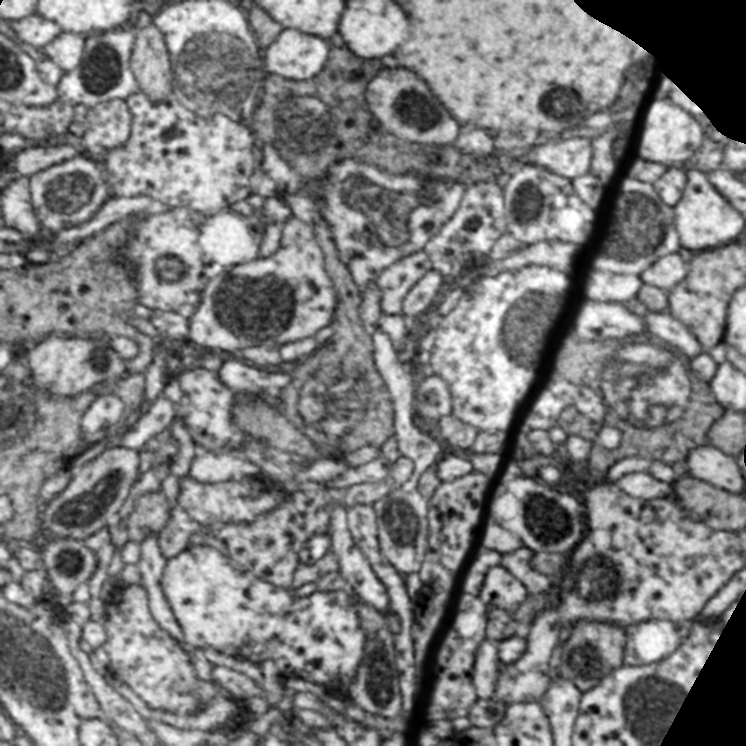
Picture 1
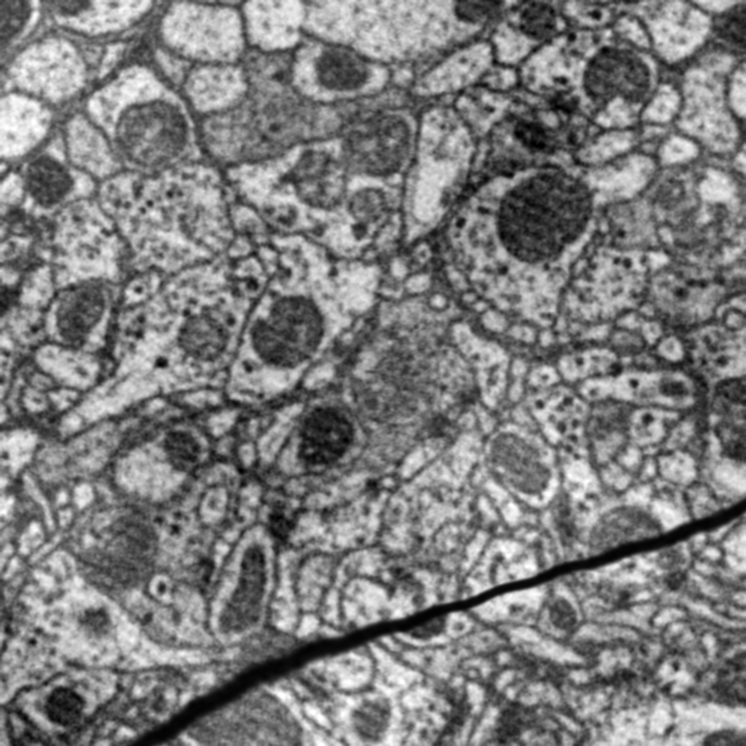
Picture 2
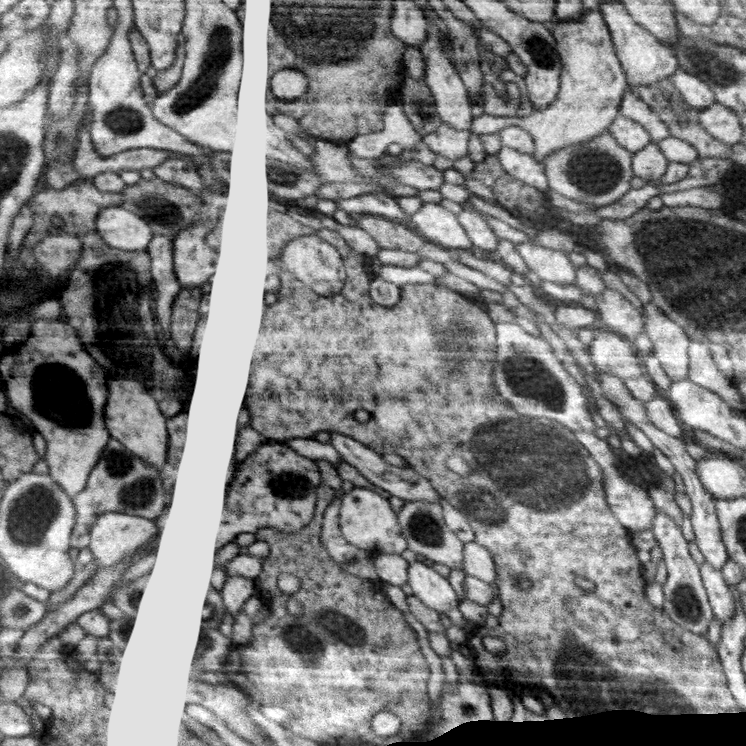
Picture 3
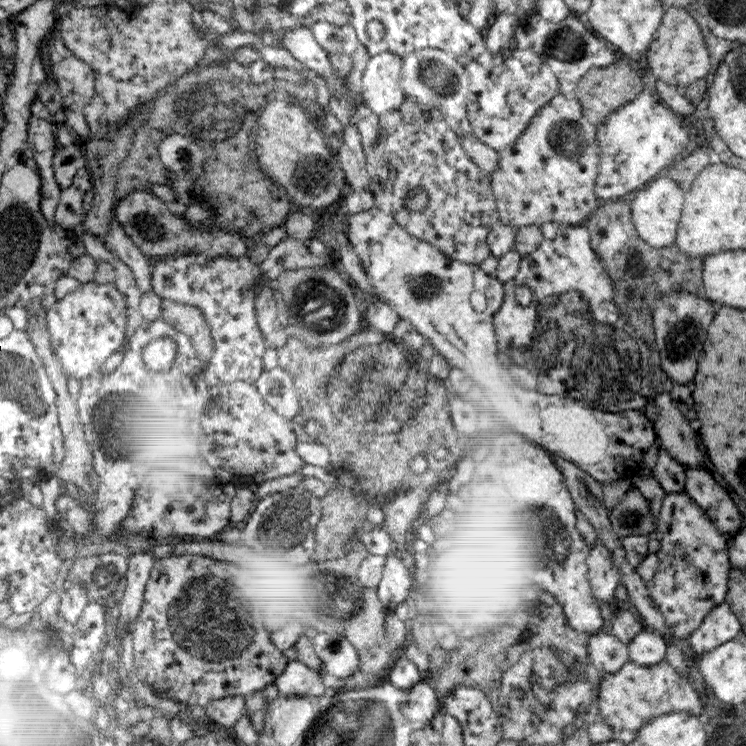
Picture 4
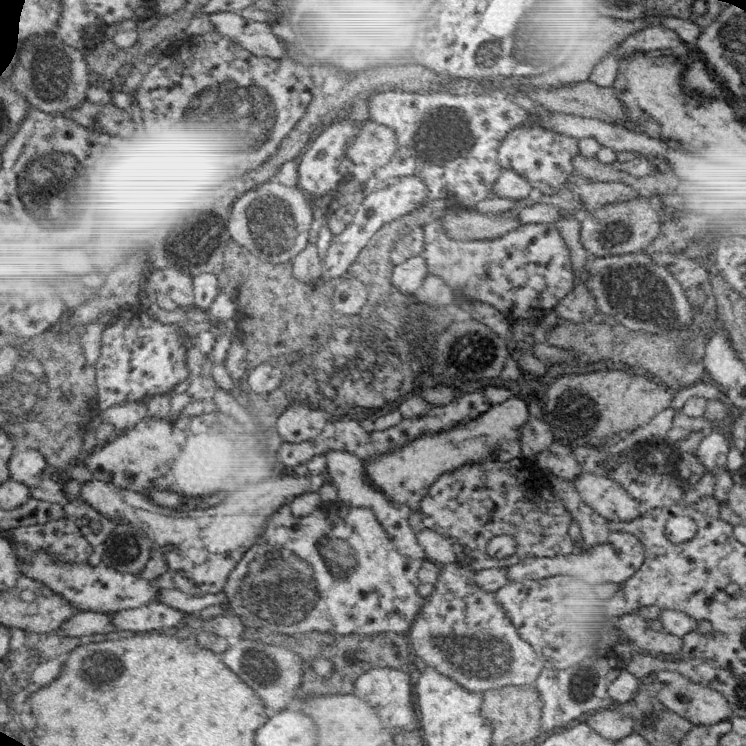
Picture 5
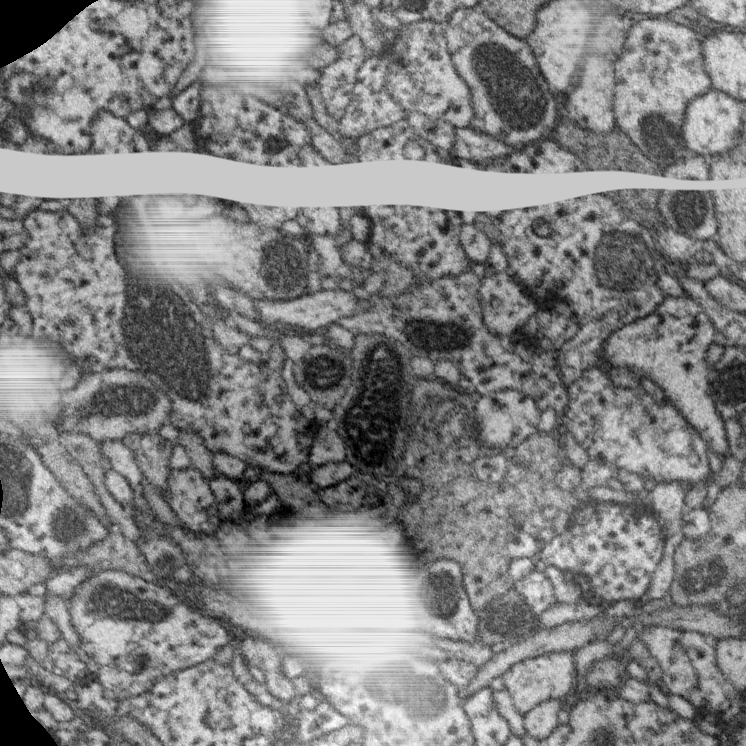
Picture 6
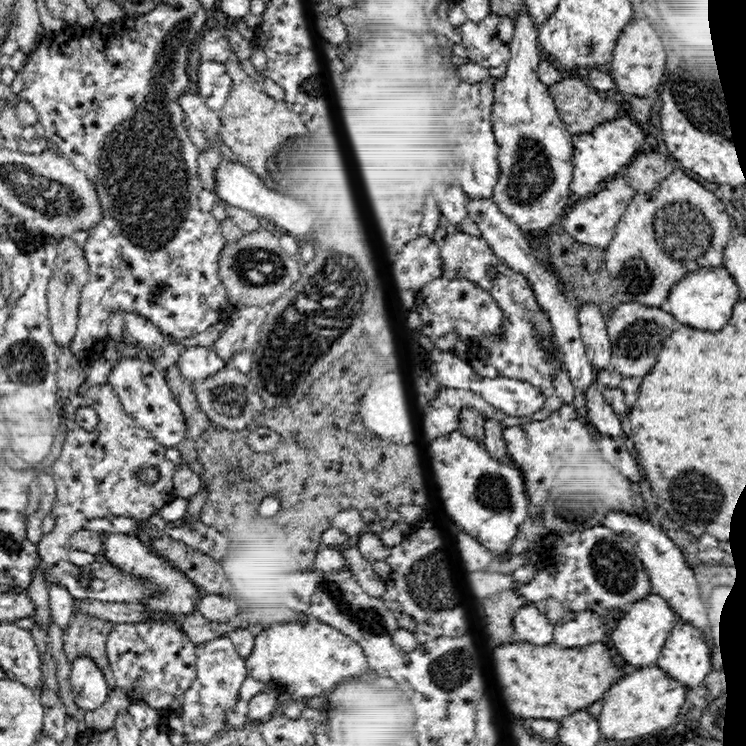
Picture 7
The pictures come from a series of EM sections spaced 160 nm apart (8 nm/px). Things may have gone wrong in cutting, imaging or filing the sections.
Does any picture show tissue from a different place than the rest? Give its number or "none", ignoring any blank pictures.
3

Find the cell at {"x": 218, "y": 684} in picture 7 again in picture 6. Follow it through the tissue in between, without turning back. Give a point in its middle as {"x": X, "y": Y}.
{"x": 490, "y": 730}

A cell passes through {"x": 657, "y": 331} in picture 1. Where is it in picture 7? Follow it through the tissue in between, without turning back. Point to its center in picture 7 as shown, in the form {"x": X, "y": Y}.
{"x": 532, "y": 628}

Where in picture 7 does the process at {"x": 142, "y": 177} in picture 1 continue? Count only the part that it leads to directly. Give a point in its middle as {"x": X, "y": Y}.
{"x": 536, "y": 151}

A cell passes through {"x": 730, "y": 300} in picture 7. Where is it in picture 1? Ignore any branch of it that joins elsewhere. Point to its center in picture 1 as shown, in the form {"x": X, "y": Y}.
{"x": 374, "y": 25}

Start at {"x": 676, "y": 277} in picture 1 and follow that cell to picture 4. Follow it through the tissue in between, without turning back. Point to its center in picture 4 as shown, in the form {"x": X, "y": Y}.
{"x": 648, "y": 649}

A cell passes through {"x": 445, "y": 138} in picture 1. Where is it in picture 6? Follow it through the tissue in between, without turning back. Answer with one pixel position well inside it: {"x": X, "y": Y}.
{"x": 686, "y": 204}

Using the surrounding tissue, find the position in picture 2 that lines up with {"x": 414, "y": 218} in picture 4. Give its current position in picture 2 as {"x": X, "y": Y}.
{"x": 223, "y": 339}

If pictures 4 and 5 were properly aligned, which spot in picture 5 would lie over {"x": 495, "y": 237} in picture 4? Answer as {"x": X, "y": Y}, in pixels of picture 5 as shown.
{"x": 441, "y": 543}

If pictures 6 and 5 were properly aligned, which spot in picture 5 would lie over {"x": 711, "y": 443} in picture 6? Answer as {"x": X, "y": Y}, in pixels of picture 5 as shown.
{"x": 118, "y": 495}

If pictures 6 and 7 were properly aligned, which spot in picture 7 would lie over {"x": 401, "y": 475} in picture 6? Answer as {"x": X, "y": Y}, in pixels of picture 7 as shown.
{"x": 283, "y": 404}

